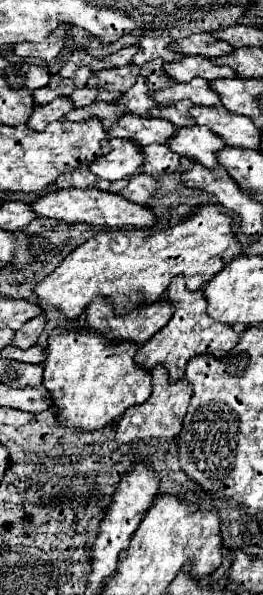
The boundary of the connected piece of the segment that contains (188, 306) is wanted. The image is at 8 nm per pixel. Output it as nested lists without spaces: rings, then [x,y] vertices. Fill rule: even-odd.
[[[174,277],[166,297],[170,299],[172,307],[174,307],[174,315],[168,321],[166,327],[162,327],[150,341],[146,341],[144,345],[140,345],[138,353],[136,353],[136,365],[142,369],[154,369],[158,363],[166,367],[170,381],[178,381],[180,377],[184,377],[184,369],[186,363],[196,357],[196,355],[214,355],[216,359],[222,359],[228,355],[230,349],[236,347],[236,343],[240,341],[238,333],[230,327],[230,325],[220,325],[216,321],[212,321],[206,313],[206,299],[202,289],[198,289],[196,293],[188,291],[184,285],[184,277]]]

